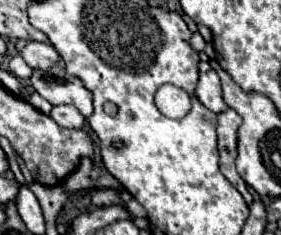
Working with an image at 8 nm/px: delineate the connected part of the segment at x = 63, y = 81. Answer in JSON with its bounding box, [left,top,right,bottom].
[30,64,94,118]

